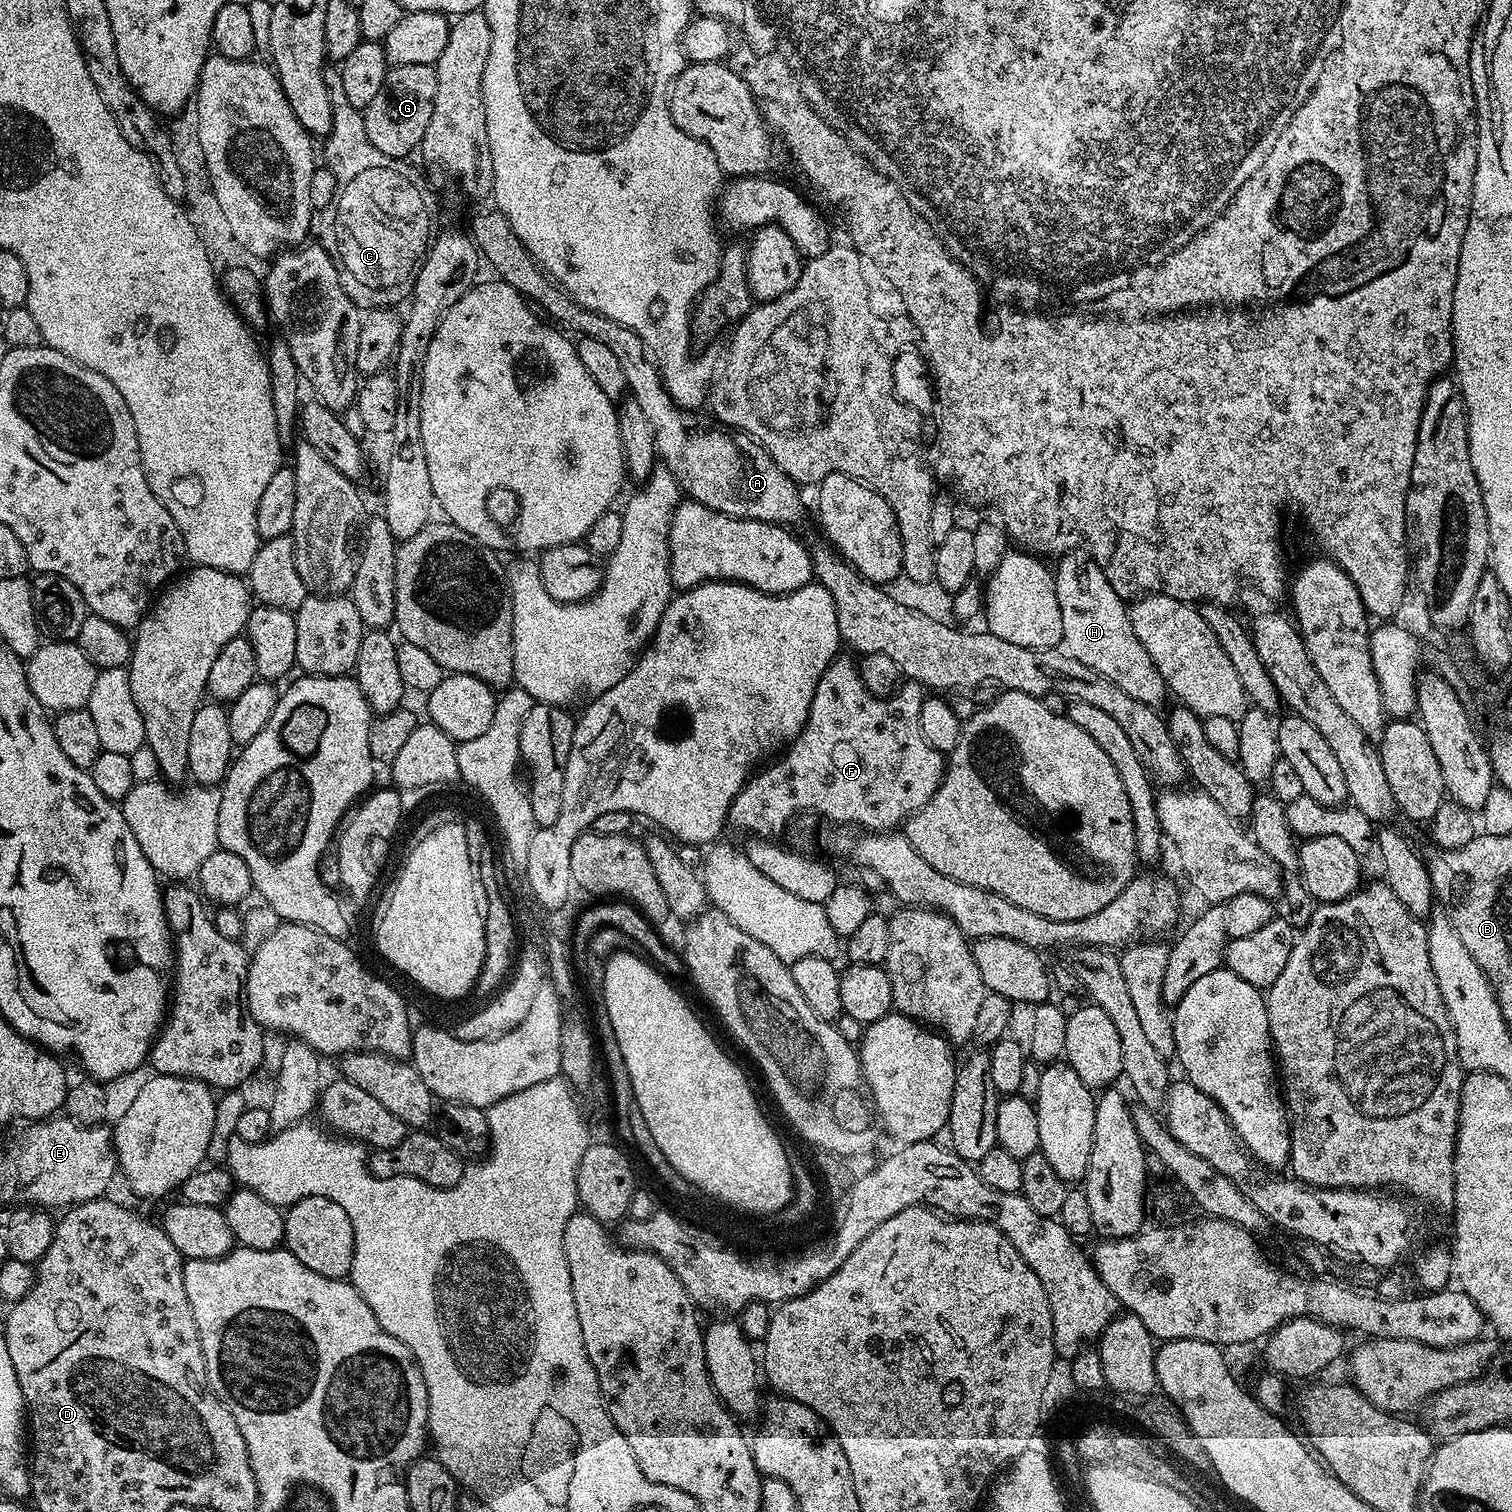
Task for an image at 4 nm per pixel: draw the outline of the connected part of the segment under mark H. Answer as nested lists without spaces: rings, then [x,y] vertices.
[[[1087,551],[1065,552],[1059,564],[1060,569],[1056,568],[1054,575],[1058,609],[1062,616],[1062,644],[1068,655],[1088,664],[1090,670],[1110,678],[1110,682],[1126,690],[1130,698],[1160,706],[1164,695],[1168,696],[1170,691],[1145,646],[1134,634],[1125,597],[1118,595],[1114,586],[1110,586],[1103,567],[1091,559]]]

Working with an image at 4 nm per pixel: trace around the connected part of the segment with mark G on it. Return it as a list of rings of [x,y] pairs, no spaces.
[[[433,65],[389,67],[382,82],[382,90],[378,90],[370,106],[362,110],[366,122],[366,138],[370,138],[370,142],[382,150],[382,154],[397,158],[411,157],[411,152],[415,153],[419,149],[426,134],[426,126],[430,126],[430,114],[434,114],[434,94],[437,90],[438,78]]]

